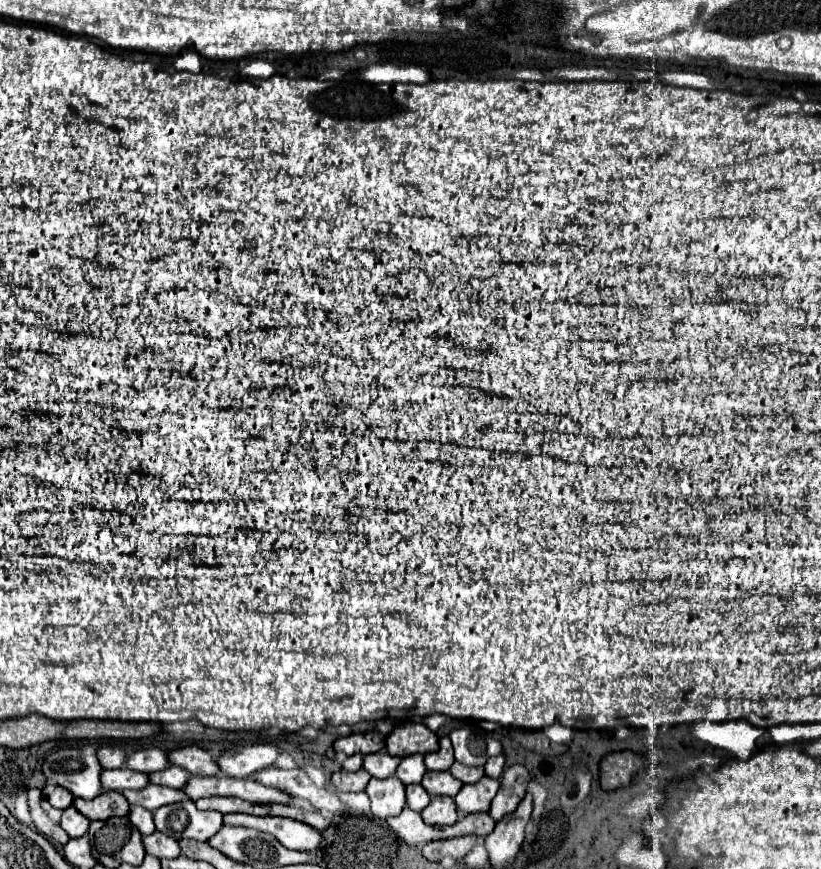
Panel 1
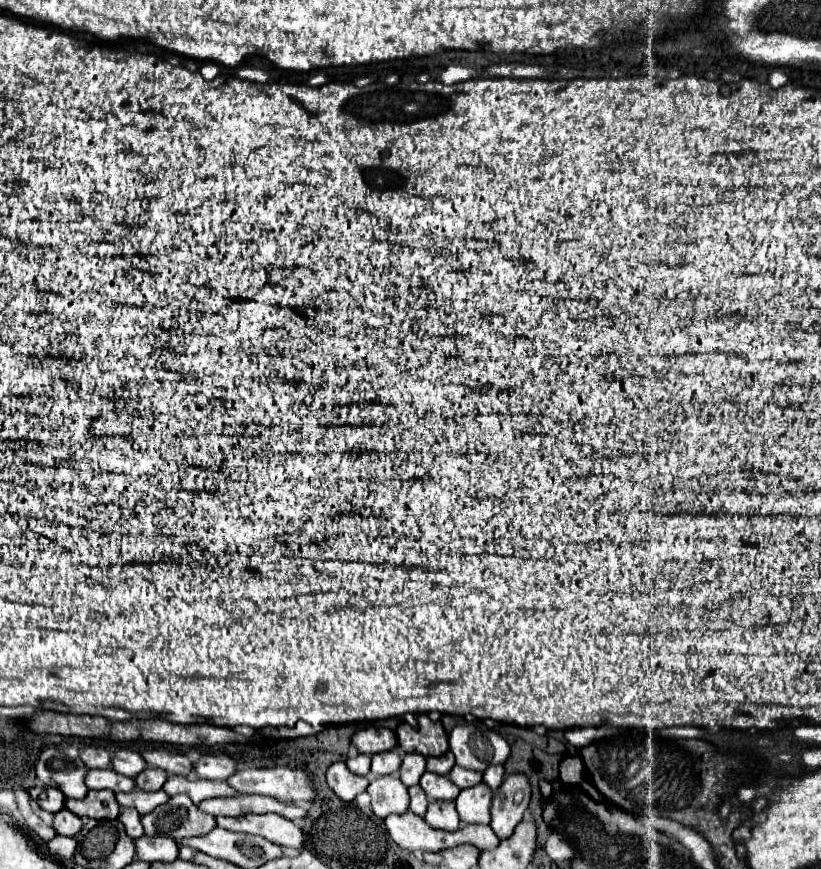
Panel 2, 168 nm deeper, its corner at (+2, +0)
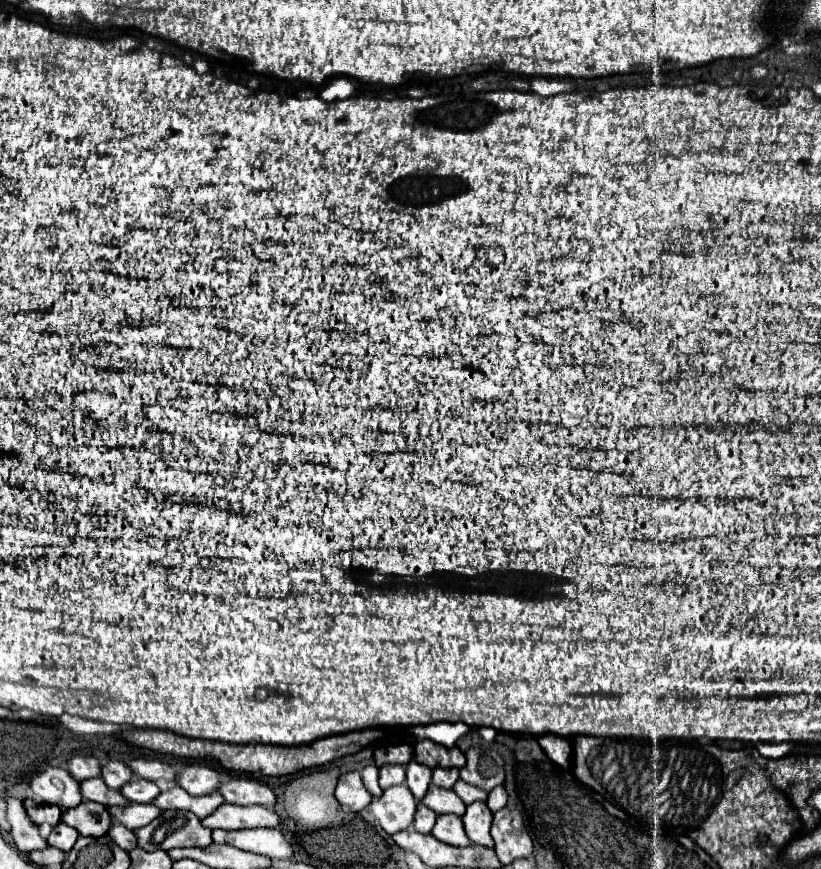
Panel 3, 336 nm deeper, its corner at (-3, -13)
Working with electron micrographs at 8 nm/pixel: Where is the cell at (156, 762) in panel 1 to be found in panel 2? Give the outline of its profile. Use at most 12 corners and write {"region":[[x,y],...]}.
{"region":[[119,750],[113,770],[135,778],[147,768],[145,758],[135,750]]}

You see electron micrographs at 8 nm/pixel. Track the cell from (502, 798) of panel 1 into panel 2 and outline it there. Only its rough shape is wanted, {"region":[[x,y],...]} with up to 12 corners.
{"region":[[507,774],[491,806],[491,828],[505,840],[531,798],[525,774]]}

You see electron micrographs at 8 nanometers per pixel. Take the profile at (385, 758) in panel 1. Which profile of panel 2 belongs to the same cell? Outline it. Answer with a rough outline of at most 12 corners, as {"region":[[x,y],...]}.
{"region":[[395,750],[371,756],[373,776],[393,774],[401,766]]}

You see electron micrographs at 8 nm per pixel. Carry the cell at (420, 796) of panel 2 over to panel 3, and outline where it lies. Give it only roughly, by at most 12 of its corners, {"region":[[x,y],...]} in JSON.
{"region":[[418,805],[414,829],[430,833],[436,813]]}

